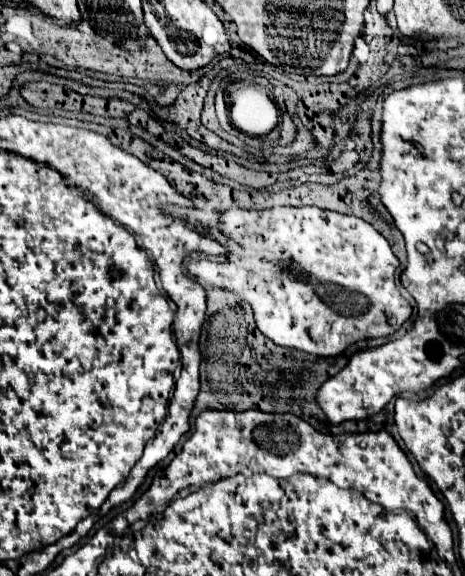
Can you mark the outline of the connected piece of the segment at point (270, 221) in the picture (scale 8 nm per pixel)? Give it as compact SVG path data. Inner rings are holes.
M231 206L221 214L219 226L227 236L241 244L241 258L237 262L223 264L195 260L189 264L189 274L199 282L237 292L251 304L257 328L279 346L297 348L313 356L339 356L349 344L393 334L411 316L411 306L403 300L395 284L399 260L389 242L369 222L357 216L345 216L315 206L277 206L271 210L251 212Z

